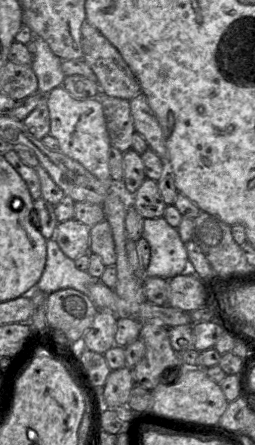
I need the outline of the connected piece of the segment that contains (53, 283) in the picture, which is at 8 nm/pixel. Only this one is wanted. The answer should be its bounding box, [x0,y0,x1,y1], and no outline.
[37,239,100,294]

